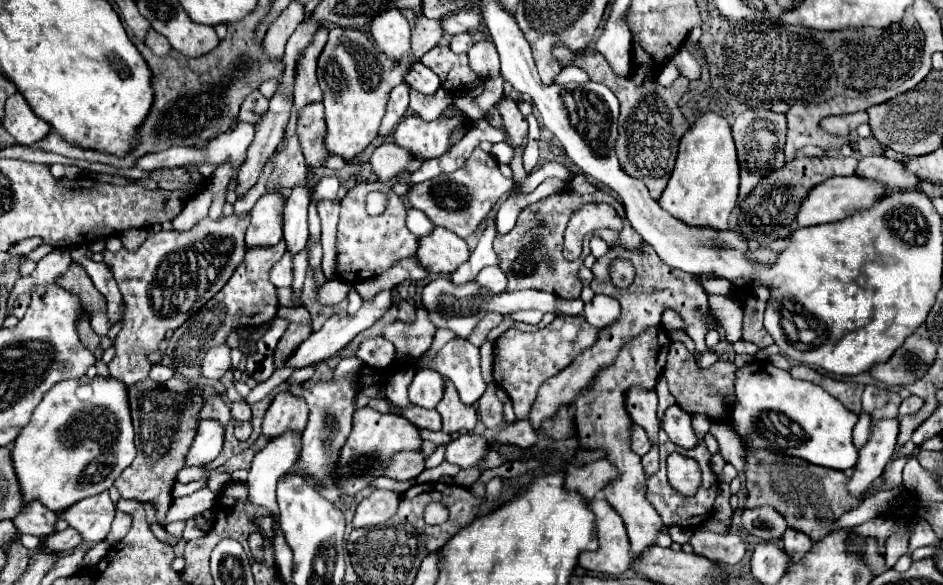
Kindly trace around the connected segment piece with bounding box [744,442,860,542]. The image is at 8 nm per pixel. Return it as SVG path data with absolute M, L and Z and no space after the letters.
M744 442L746 446L746 488L748 488L748 500L746 506L748 508L756 508L756 506L772 506L776 508L780 514L786 516L788 526L796 528L804 534L810 536L812 542L820 542L824 536L828 536L832 532L832 524L850 508L856 508L860 504L860 500L854 500L848 492L846 492L846 484L848 478L840 472L840 470L828 470L822 466L814 466L802 458L792 458L792 456L780 456L776 452L768 452L768 450L756 450L752 448L750 442Z

